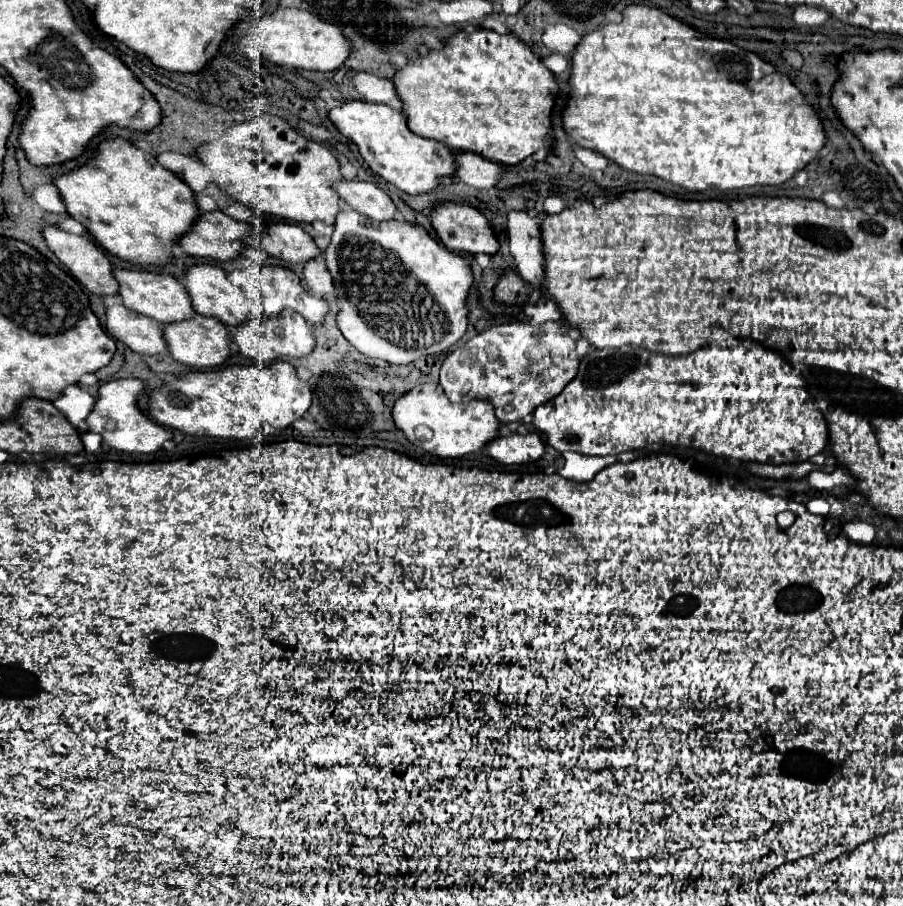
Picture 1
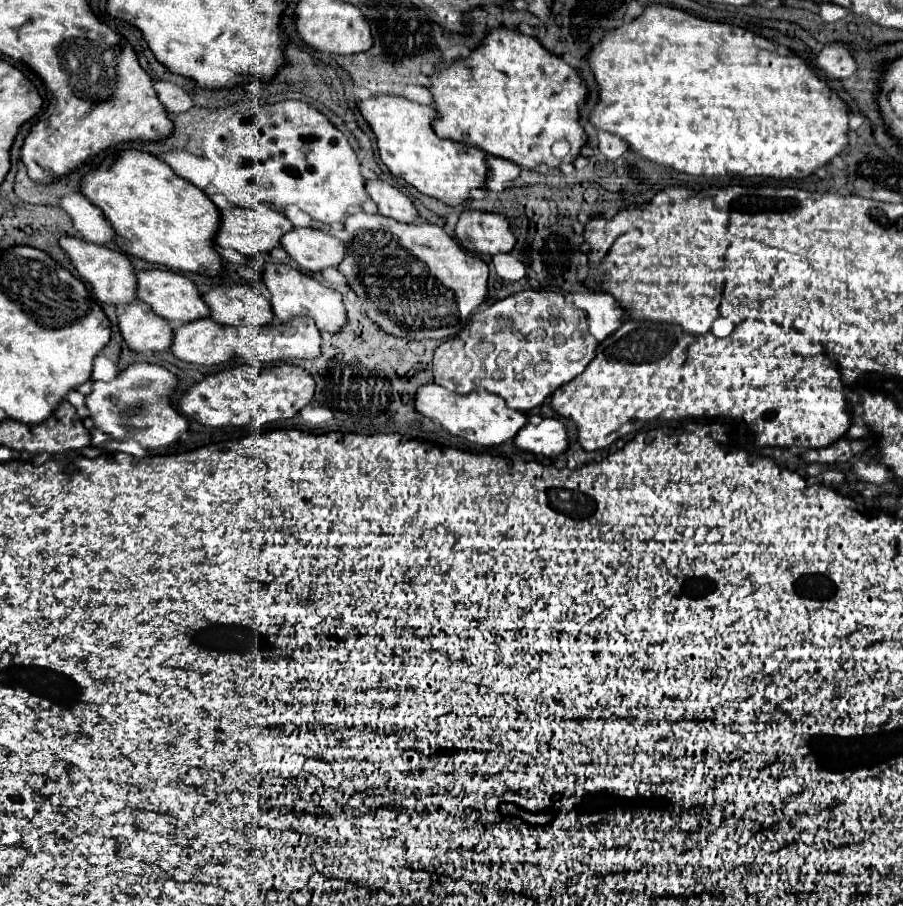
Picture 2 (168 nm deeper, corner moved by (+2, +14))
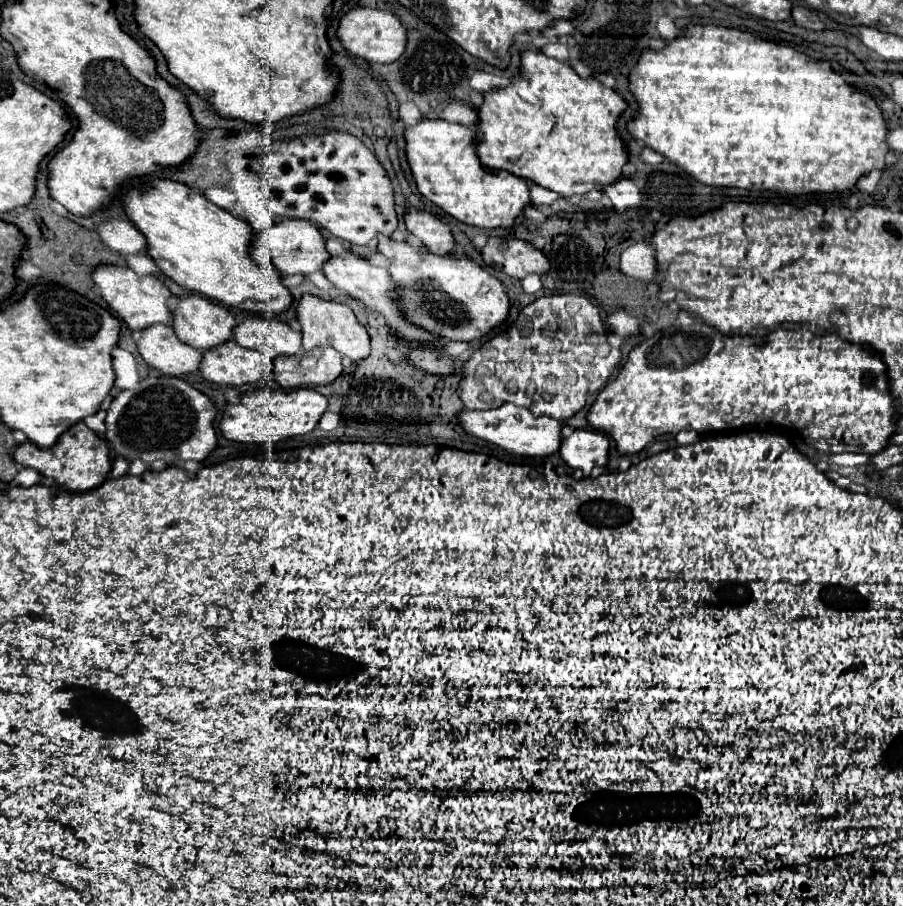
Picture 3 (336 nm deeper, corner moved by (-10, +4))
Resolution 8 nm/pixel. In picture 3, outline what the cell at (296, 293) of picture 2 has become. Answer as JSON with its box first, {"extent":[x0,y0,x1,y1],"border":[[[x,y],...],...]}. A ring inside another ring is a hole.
{"extent":[296,294,370,362],"border":[[[302,294],[296,306],[296,318],[302,326],[302,346],[304,350],[312,350],[314,346],[332,346],[342,356],[350,358],[352,362],[358,362],[370,354],[370,338],[366,328],[356,320],[350,306],[324,300],[312,294]]]}

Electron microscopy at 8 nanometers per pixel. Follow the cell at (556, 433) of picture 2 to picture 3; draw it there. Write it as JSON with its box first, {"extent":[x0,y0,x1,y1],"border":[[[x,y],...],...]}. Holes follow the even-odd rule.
{"extent":[558,428,608,476],"border":[[[576,428],[570,436],[562,438],[558,456],[574,470],[582,470],[584,476],[590,474],[594,466],[604,466],[608,462],[608,438],[602,432]]]}

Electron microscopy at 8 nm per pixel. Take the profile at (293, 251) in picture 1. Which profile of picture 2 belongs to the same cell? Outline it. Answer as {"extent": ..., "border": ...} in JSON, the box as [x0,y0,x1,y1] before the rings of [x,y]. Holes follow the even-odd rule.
{"extent":[282,228,346,274],"border":[[[296,228],[282,240],[284,250],[308,272],[318,274],[326,268],[338,268],[346,256],[346,246],[338,238],[316,230]]]}

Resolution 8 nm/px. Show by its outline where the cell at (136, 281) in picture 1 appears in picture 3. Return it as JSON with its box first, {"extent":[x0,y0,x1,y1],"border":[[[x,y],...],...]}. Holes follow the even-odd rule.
{"extent":[172,294,236,350],"border":[[[186,294],[186,296],[180,296],[176,298],[176,304],[172,308],[172,328],[176,332],[176,336],[190,344],[192,348],[198,348],[198,350],[210,350],[226,340],[232,340],[232,328],[236,326],[236,320],[234,316],[220,304],[200,296],[200,294]]]}

